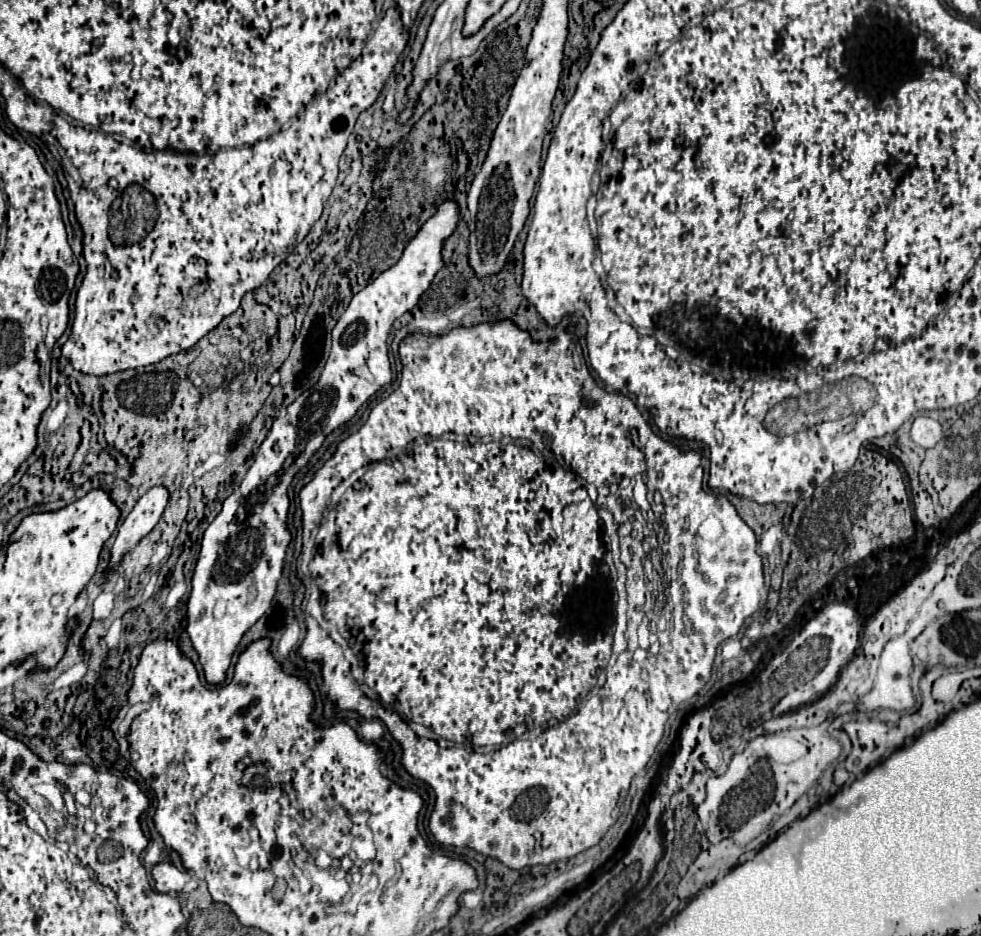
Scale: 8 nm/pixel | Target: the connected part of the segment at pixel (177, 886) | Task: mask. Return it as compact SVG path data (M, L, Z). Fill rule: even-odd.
M161 862L153 868L153 878L155 878L155 888L159 892L169 894L169 892L181 892L191 876L187 870L179 870L173 864Z

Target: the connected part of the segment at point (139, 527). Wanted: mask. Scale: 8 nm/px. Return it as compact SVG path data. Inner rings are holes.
M153 486L137 500L135 508L131 510L131 514L125 518L125 522L119 528L119 534L111 552L109 570L117 568L123 554L127 554L143 536L147 536L153 530L167 502L169 502L169 490L165 486Z

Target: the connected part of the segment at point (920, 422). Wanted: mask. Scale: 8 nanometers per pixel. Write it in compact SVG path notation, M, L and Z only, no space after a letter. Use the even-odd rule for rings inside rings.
M917 416L911 428L911 440L915 444L937 444L943 438L941 424L929 416Z

